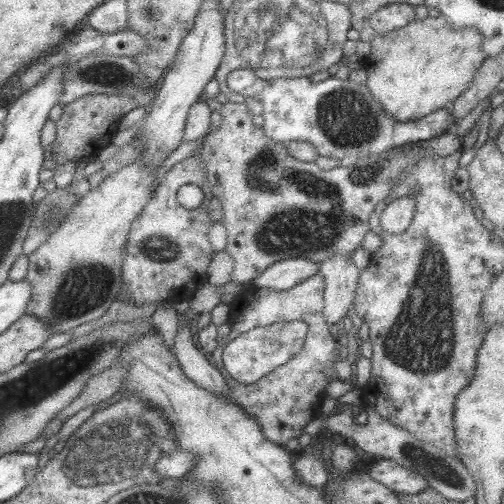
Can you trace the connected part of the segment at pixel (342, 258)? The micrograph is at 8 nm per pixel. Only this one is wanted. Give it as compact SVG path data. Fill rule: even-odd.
M334 254L319 264L319 272L324 275L326 282L322 314L329 325L340 323L344 317L348 316L348 310L355 302L357 295L360 271L354 264L351 254Z

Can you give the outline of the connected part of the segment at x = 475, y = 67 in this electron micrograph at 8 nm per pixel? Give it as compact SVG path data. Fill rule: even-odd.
M442 14L435 18L428 16L425 20L416 20L389 33L376 34L371 40L371 53L366 58L368 91L381 104L384 112L390 114L396 122L418 120L435 110L449 106L467 90L476 72L480 70L480 65L488 58L488 54L482 50L483 40L478 28L456 28Z

